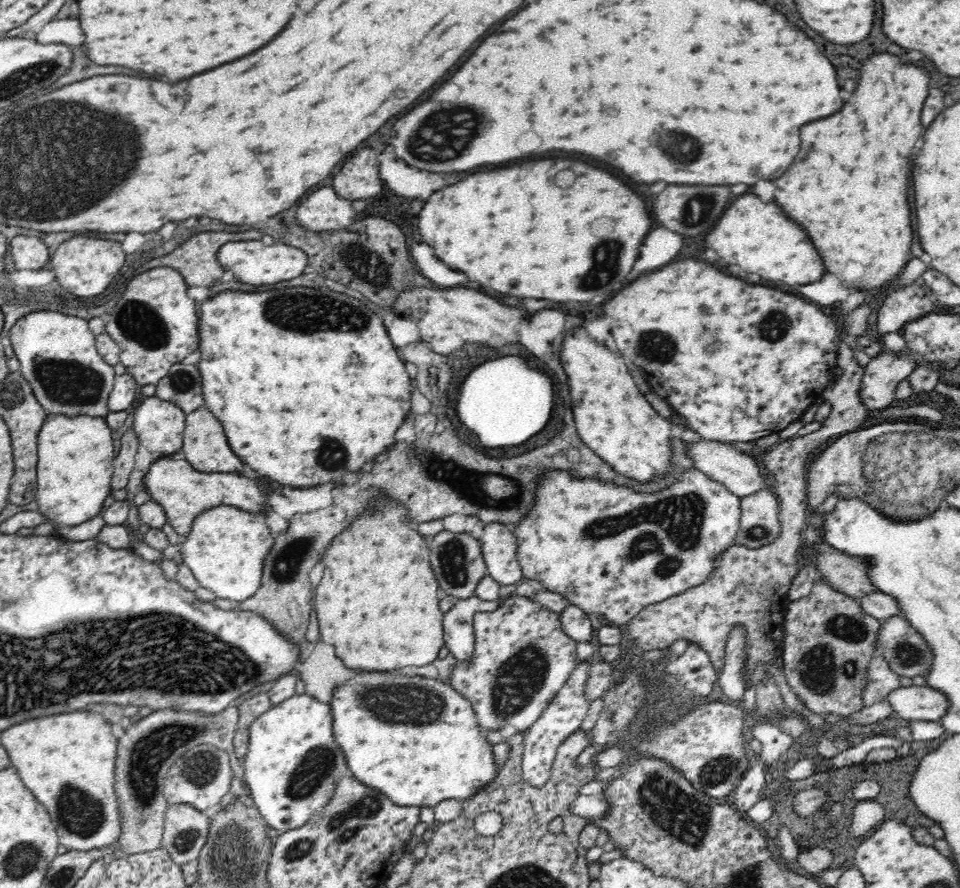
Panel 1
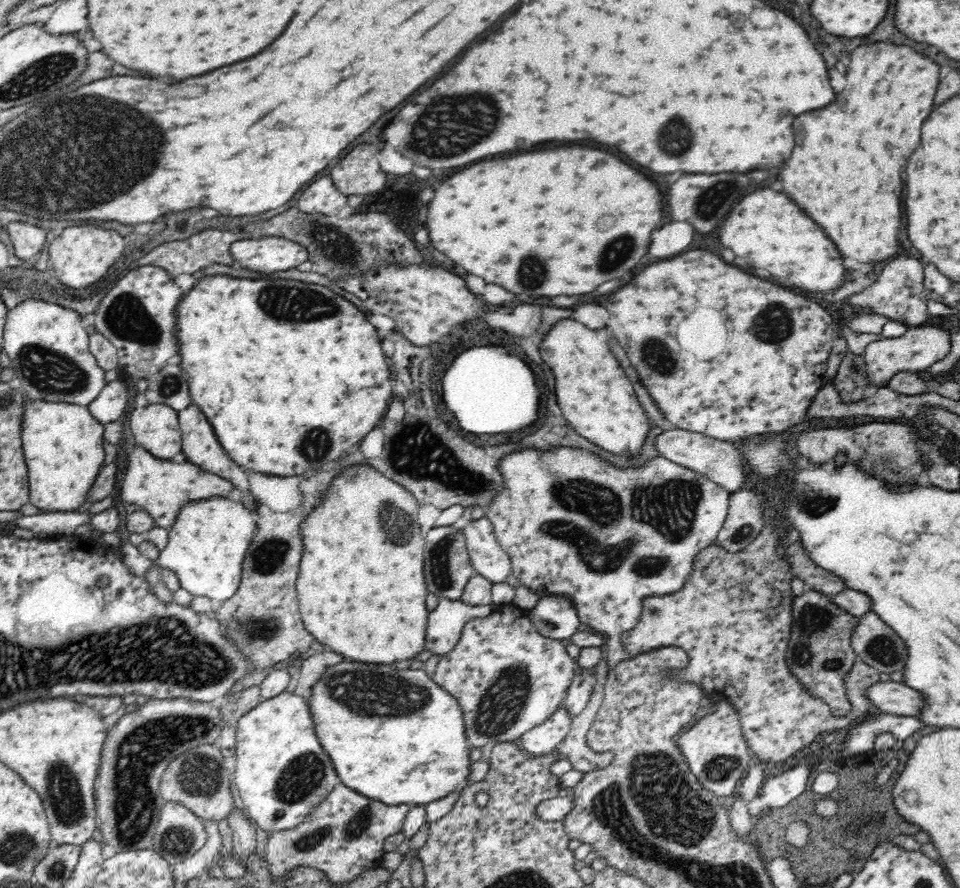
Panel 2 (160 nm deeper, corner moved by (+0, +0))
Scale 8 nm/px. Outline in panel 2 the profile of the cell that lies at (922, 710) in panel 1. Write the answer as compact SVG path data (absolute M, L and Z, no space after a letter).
M878 681L864 690L876 711L890 714L916 716L924 706L924 699L918 691L904 683L894 681Z

